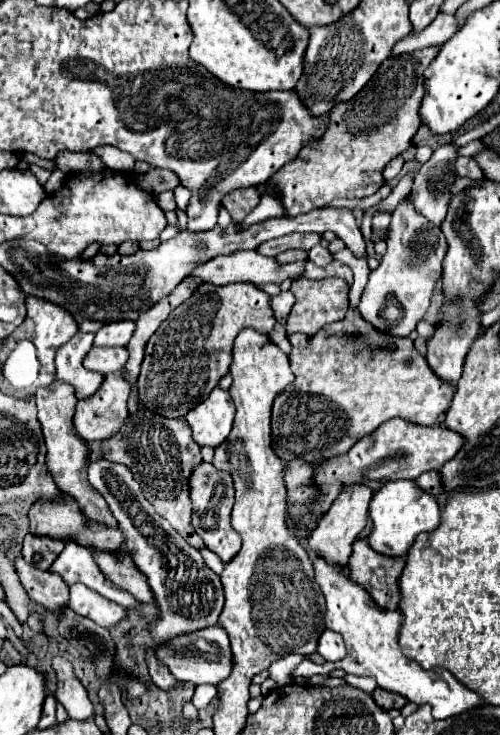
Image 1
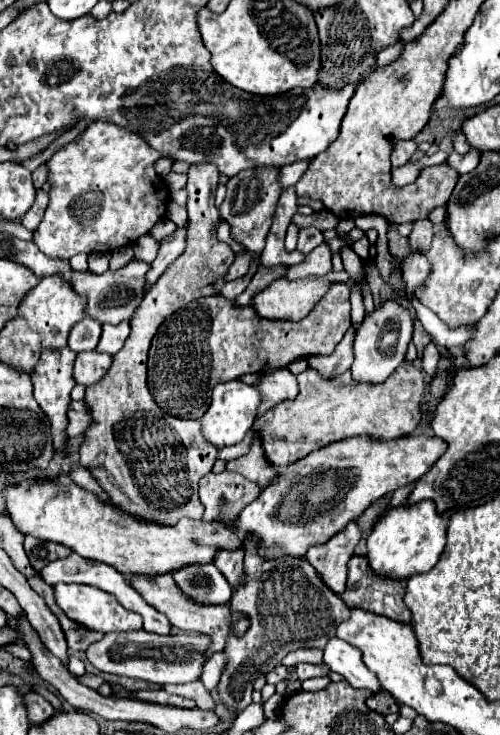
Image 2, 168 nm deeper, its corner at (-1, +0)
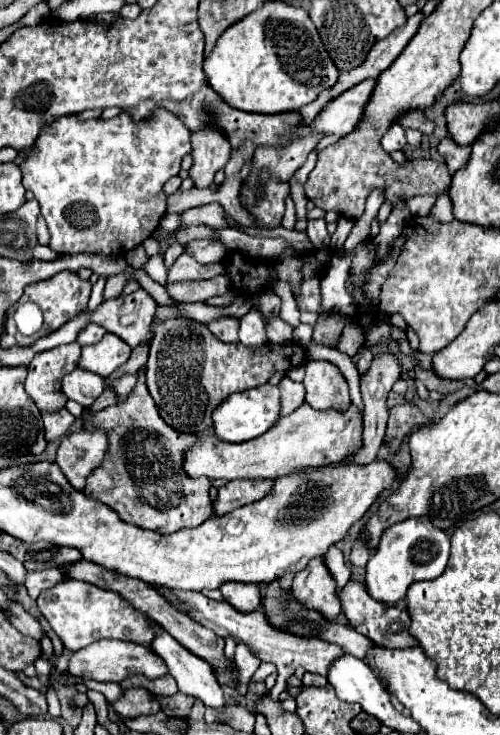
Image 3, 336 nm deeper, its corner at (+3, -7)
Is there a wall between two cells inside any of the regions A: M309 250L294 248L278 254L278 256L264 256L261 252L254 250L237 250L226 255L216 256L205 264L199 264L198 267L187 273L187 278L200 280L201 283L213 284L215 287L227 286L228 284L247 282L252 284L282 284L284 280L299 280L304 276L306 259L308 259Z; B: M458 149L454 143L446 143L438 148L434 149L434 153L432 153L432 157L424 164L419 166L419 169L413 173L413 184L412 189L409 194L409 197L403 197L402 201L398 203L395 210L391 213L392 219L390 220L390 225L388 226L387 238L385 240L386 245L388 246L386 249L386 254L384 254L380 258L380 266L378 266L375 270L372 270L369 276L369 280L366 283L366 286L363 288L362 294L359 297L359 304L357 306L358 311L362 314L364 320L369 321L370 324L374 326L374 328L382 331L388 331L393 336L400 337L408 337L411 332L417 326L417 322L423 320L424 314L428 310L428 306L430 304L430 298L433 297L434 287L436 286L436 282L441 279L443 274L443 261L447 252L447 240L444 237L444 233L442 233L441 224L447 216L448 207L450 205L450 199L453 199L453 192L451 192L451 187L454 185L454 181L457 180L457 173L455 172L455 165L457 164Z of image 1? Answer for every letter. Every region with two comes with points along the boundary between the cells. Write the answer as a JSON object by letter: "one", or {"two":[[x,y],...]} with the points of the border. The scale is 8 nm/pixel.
{"A":{"two":[[274,258],[282,262],[305,259]]},"B":{"two":[[409,197],[410,203],[419,213],[440,227]]}}

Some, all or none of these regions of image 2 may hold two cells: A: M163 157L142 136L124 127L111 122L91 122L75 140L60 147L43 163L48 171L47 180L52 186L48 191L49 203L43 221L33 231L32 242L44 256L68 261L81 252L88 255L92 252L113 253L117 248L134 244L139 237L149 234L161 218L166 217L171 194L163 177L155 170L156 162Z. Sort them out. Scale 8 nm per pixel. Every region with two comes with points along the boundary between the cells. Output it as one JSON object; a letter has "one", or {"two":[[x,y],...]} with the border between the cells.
{"A":"one"}

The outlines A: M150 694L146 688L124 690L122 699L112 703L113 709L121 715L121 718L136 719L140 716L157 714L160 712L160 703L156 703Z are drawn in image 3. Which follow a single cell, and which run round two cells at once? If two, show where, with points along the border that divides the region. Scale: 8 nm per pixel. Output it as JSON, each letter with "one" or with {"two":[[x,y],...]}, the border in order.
{"A":"one"}

